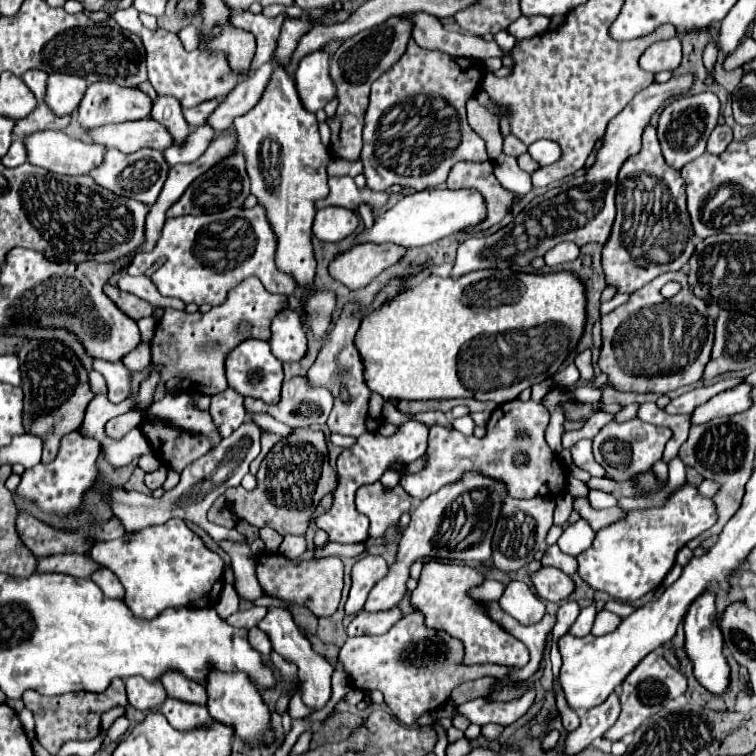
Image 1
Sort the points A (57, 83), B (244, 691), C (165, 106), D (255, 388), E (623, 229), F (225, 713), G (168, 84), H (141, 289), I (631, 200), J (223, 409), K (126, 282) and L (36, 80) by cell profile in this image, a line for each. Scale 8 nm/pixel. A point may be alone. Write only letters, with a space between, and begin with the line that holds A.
A
B F
C
D
E I
G
H K
J
L

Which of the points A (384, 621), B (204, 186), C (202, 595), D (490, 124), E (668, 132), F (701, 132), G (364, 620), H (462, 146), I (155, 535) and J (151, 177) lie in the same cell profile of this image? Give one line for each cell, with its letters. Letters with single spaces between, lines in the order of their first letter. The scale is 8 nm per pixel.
A G
B
C I
D
E F
H
J

